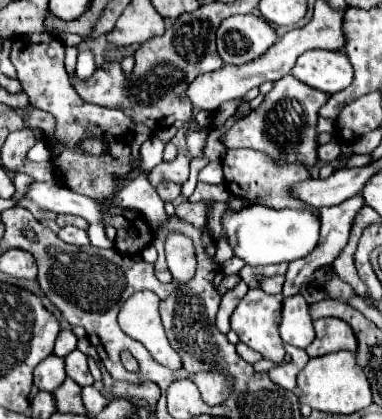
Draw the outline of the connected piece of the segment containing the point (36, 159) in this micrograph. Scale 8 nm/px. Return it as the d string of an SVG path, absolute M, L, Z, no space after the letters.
M37 143L35 147L31 147L31 151L27 151L27 161L31 161L31 163L41 163L41 161L49 161L49 159L51 159L51 153L45 143Z

